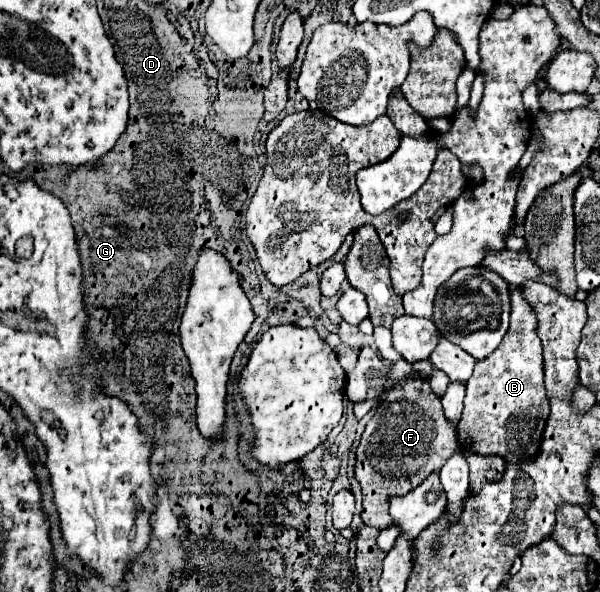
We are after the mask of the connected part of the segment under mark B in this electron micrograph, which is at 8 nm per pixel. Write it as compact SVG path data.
M510 288L510 328L500 346L490 356L476 362L474 374L466 386L464 412L456 426L460 448L476 454L498 454L506 462L530 460L530 456L538 452L538 438L542 436L542 428L550 414L542 380L542 346L536 334L534 312L526 308L520 288Z

